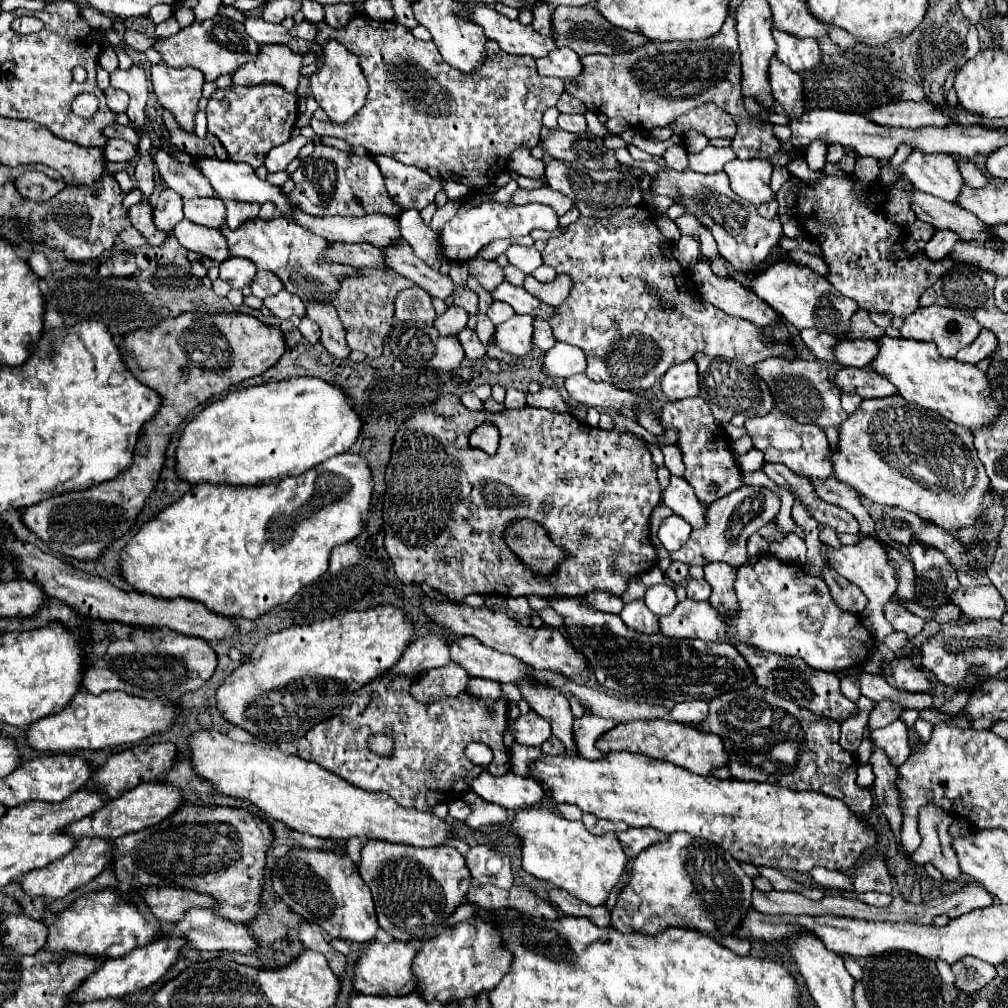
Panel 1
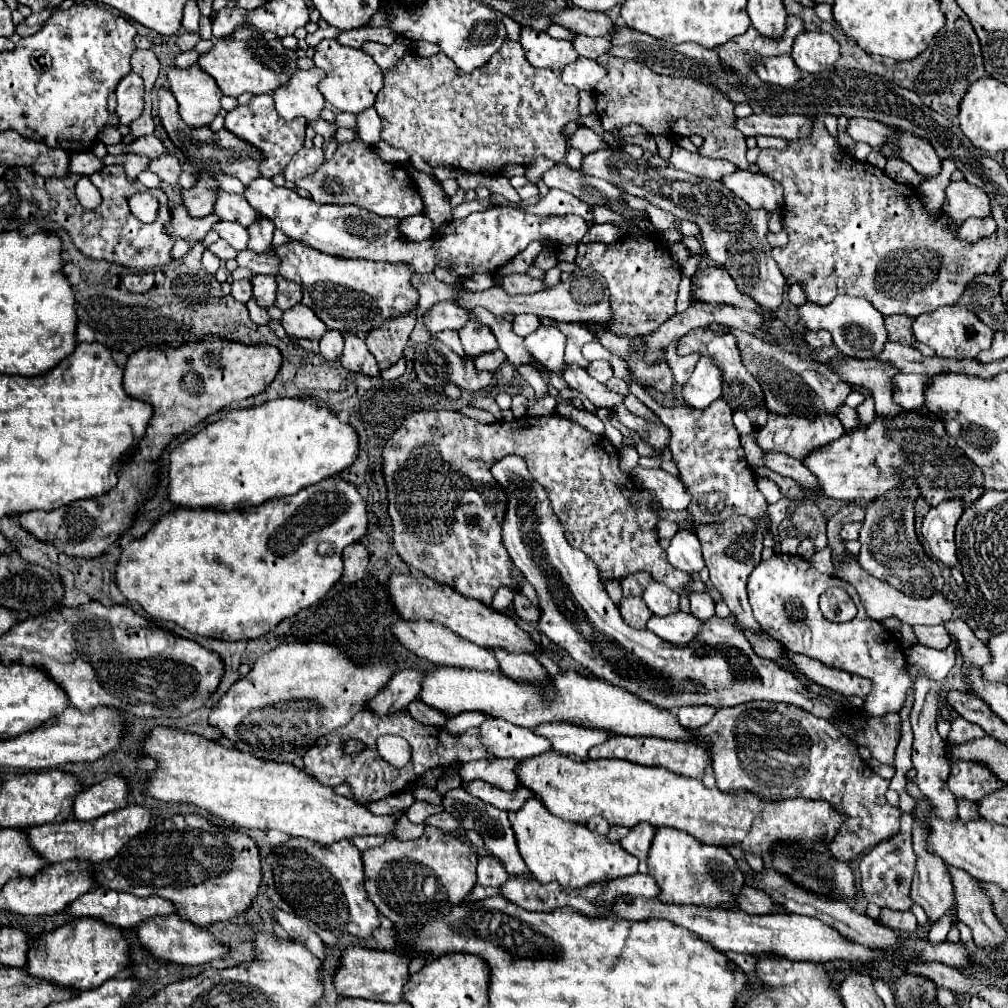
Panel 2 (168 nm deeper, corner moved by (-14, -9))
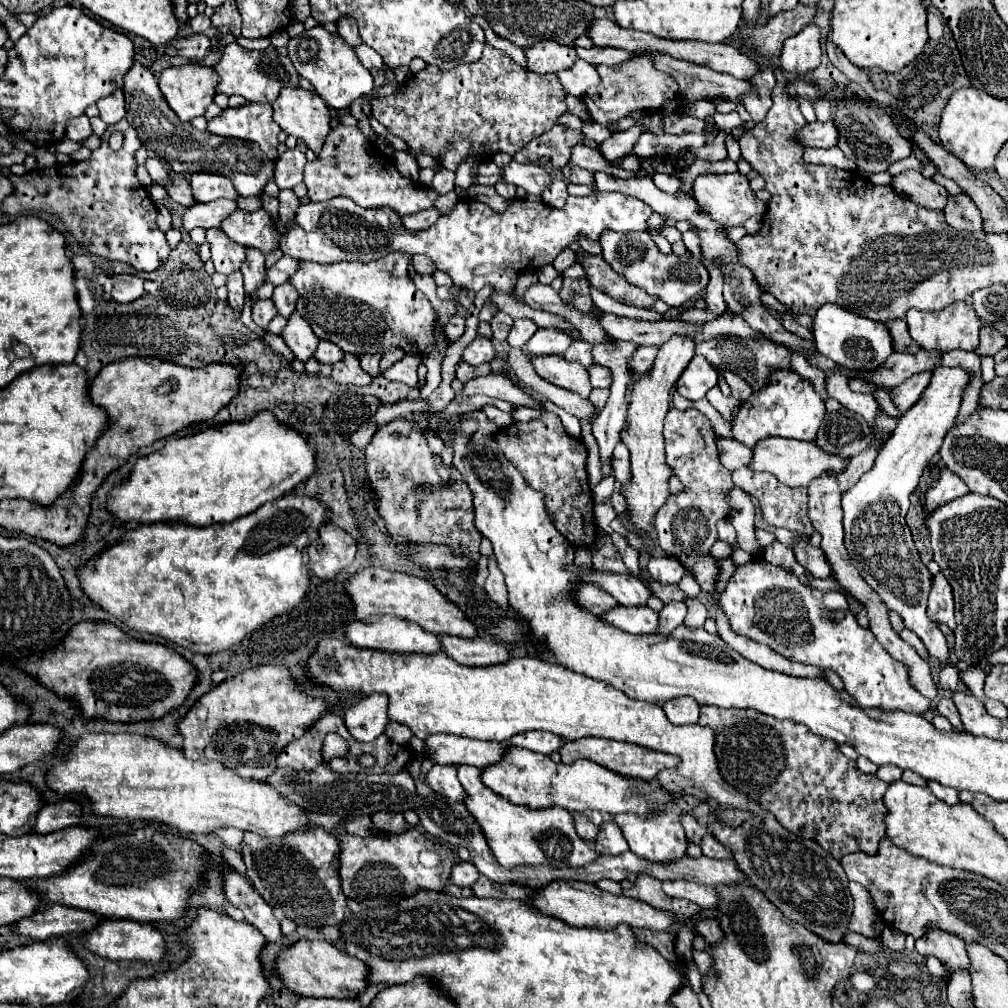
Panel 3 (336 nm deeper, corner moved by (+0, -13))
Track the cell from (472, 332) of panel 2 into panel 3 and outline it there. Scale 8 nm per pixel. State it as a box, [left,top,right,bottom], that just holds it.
[464,338,496,366]

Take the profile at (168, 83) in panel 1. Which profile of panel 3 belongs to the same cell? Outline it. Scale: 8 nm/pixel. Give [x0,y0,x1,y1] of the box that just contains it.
[158,64,220,122]

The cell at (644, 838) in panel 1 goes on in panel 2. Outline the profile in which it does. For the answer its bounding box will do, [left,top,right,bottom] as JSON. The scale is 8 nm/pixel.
[620,824,656,862]

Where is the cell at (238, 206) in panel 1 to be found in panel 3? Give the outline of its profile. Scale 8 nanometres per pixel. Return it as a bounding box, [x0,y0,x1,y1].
[242,248,266,298]

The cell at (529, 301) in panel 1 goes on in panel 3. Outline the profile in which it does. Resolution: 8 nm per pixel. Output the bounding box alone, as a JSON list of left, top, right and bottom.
[564,340,594,366]

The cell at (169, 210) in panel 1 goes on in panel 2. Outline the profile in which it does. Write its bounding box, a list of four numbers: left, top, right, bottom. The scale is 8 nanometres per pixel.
[180,178,218,218]

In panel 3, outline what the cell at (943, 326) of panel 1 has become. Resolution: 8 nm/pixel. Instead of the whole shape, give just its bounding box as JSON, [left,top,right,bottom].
[906,300,982,352]

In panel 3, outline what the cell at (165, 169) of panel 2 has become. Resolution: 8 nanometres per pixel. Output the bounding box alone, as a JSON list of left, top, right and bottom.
[164,176,196,206]

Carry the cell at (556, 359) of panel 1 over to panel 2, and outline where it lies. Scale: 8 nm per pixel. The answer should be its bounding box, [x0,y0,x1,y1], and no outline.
[586,360,612,382]

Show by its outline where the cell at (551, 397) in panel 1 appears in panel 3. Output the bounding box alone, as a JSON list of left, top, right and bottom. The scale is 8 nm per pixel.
[526,328,572,354]

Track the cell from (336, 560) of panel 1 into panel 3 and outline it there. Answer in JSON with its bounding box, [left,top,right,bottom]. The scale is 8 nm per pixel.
[308,522,356,578]

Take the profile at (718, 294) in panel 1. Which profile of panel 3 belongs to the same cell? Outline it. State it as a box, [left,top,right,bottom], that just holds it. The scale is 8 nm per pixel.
[600,232,708,306]

